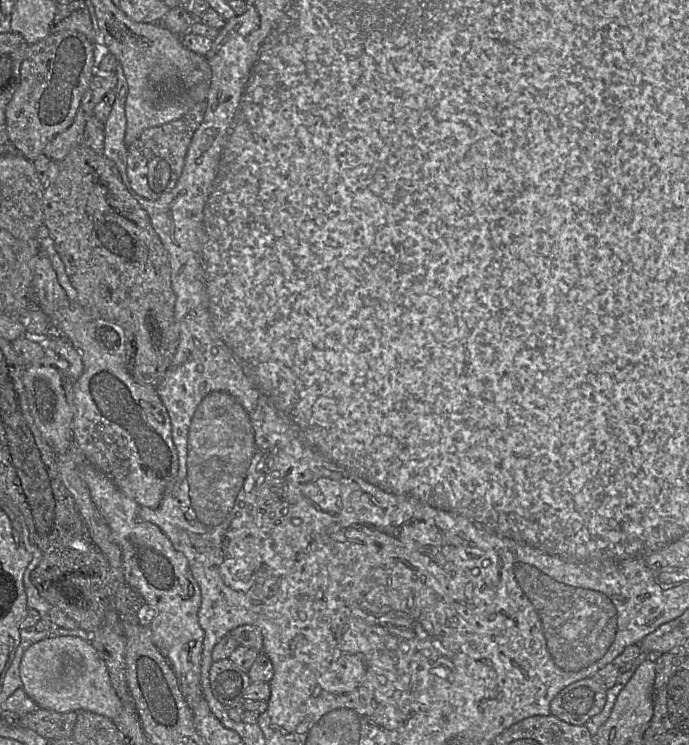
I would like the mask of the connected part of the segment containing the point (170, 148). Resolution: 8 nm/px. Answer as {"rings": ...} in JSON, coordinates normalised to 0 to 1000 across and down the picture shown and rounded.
{"rings":[[[299,136],[290,137],[261,158],[209,174],[186,197],[184,238],[200,262],[222,268],[251,254],[266,230],[273,197],[295,161],[299,144]]]}

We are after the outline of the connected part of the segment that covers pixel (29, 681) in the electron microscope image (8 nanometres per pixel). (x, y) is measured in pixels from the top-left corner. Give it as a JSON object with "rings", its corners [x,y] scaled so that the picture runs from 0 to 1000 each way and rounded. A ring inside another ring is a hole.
{"rings":[[[74,852],[36,875],[29,891],[32,922],[57,950],[86,957],[131,954],[161,966],[177,954],[151,886],[131,860],[110,854]]]}

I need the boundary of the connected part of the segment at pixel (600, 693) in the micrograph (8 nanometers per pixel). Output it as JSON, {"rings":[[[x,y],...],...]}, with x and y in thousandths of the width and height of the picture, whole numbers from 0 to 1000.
{"rings":[[[855,909],[830,917],[800,941],[800,960],[826,972],[846,974],[872,956],[881,926]]]}

